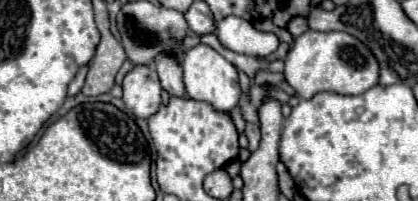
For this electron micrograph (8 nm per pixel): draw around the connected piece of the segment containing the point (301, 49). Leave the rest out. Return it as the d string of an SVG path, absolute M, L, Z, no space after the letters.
M306 30L294 40L284 60L284 78L304 100L310 100L318 92L352 96L378 84L378 62L360 40L346 32Z

